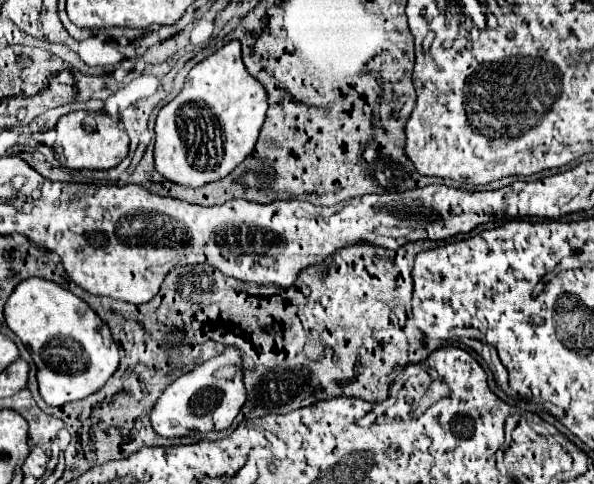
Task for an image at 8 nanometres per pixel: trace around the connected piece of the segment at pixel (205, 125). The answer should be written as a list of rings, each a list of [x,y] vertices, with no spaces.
[[[240,41],[226,43],[198,63],[188,73],[182,91],[160,109],[154,147],[156,169],[168,181],[188,187],[200,187],[226,177],[252,153],[266,111],[266,87],[248,73]]]

